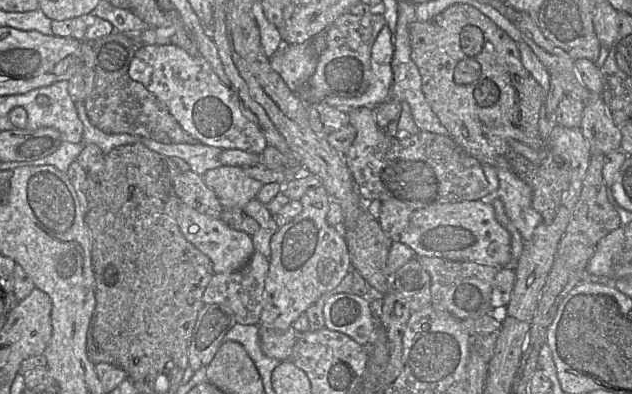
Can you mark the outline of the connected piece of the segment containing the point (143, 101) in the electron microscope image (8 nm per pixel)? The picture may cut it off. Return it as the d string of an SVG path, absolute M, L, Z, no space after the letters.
M118 31L92 42L95 53L94 86L84 100L90 122L108 134L138 135L165 144L199 142L181 127L164 102L130 77L129 66L139 46L135 34Z

